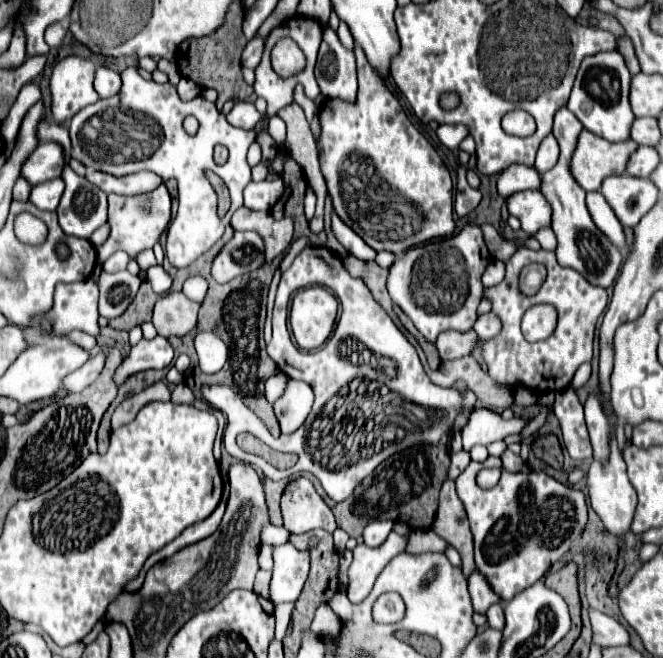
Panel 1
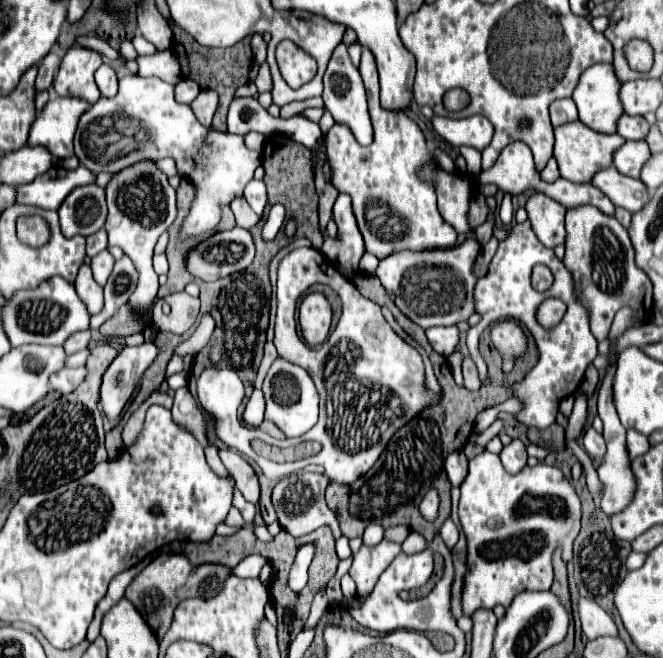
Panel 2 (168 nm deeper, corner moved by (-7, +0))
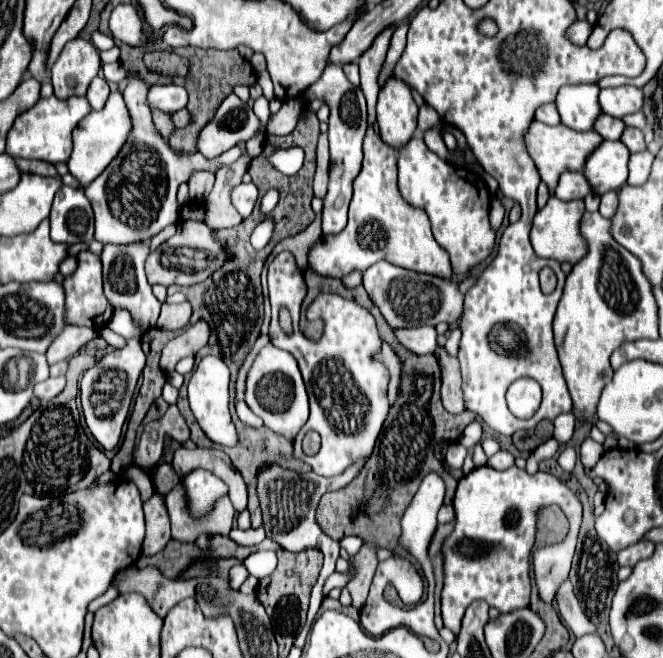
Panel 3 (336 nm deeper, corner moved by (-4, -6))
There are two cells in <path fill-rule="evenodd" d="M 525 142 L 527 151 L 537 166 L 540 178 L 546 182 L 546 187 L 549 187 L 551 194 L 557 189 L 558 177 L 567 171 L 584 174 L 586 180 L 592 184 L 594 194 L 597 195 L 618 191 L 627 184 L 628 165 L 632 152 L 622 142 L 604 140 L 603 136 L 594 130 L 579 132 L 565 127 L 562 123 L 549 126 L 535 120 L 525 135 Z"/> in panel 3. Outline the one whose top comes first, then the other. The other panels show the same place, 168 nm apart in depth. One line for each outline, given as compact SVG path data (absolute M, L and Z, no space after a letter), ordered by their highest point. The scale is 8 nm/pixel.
M535 120L525 135L525 142L527 151L537 166L541 180L546 182L546 187L549 187L549 192L553 194L557 189L558 177L561 176L561 173L567 171L583 173L589 156L599 148L604 139L594 130L579 132L565 127L562 123L557 126L549 126Z
M604 140L589 156L583 170L594 194L618 191L627 184L629 159L632 152L620 141Z

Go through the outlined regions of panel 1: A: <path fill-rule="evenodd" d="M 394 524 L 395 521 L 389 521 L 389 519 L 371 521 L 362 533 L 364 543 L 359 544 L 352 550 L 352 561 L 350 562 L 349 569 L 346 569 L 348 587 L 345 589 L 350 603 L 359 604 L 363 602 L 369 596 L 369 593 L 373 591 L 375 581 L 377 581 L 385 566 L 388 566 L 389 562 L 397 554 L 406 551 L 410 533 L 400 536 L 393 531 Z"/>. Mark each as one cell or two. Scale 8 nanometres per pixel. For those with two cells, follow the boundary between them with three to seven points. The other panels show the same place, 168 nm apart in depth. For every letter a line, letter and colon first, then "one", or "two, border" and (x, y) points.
A: two, border (392, 531), (376, 547), (370, 547), (363, 543)

